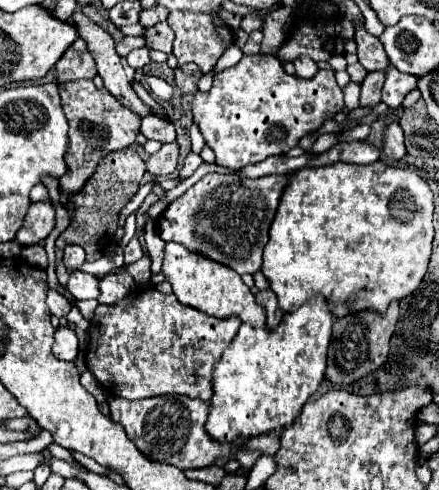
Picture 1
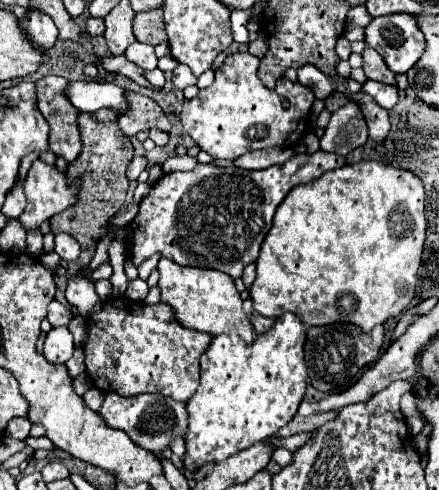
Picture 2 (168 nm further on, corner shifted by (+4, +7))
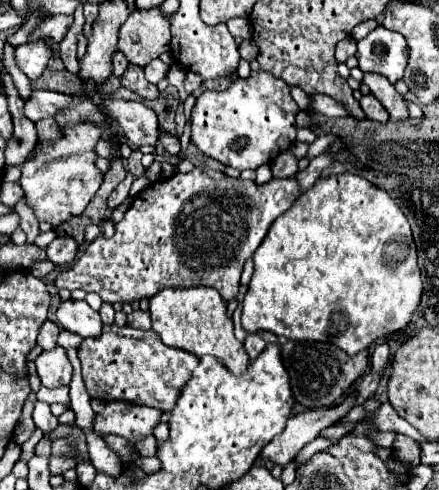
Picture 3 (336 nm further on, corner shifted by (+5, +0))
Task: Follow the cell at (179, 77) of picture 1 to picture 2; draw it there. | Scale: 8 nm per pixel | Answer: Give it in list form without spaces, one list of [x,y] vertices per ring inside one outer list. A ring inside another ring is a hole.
[[[179,64],[179,66],[173,70],[173,84],[175,84],[175,88],[185,90],[187,86],[197,84],[197,76],[193,76],[193,72],[191,72],[185,64]]]

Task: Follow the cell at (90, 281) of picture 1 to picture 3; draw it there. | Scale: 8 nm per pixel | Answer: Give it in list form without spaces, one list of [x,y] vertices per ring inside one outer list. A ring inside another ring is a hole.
[[[62,301],[58,307],[58,323],[62,329],[78,333],[80,337],[96,337],[102,331],[100,313],[94,311],[86,301]]]

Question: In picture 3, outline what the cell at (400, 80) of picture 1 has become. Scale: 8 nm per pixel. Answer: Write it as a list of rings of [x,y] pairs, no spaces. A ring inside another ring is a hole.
[[[364,95],[362,99],[360,99],[360,105],[362,105],[362,109],[364,109],[364,113],[366,113],[366,117],[368,119],[374,119],[374,121],[388,121],[388,111],[384,109],[384,105],[374,97],[374,95]]]

